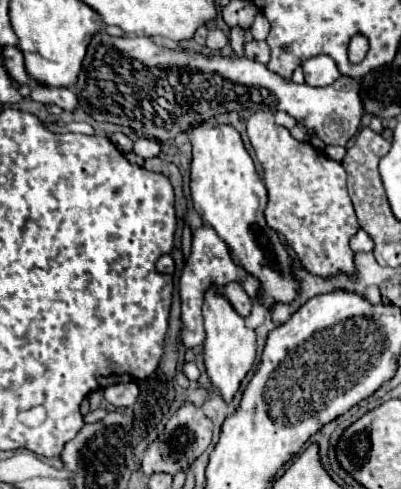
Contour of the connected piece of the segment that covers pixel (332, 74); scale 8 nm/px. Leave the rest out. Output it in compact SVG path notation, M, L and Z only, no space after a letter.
M318 55L304 61L302 69L304 69L306 85L310 87L328 87L340 77L336 63L328 55Z

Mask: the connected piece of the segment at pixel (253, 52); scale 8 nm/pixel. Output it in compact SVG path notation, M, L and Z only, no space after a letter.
M250 41L244 45L244 53L248 59L258 61L258 63L268 63L270 59L270 49L266 45L266 41Z

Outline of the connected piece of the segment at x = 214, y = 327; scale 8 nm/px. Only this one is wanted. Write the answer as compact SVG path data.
M210 285L206 295L204 295L204 329L206 329L206 339L204 339L204 365L206 373L212 381L212 387L220 391L224 401L230 401L234 393L240 387L240 381L246 377L246 373L252 369L254 359L256 359L256 333L254 329L246 327L244 317L240 317L230 301L224 297L222 289Z

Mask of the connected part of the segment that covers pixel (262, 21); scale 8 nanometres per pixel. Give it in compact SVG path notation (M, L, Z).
M262 11L256 15L254 23L250 25L250 33L254 39L266 39L270 33L270 23L266 23L266 15L262 15Z

